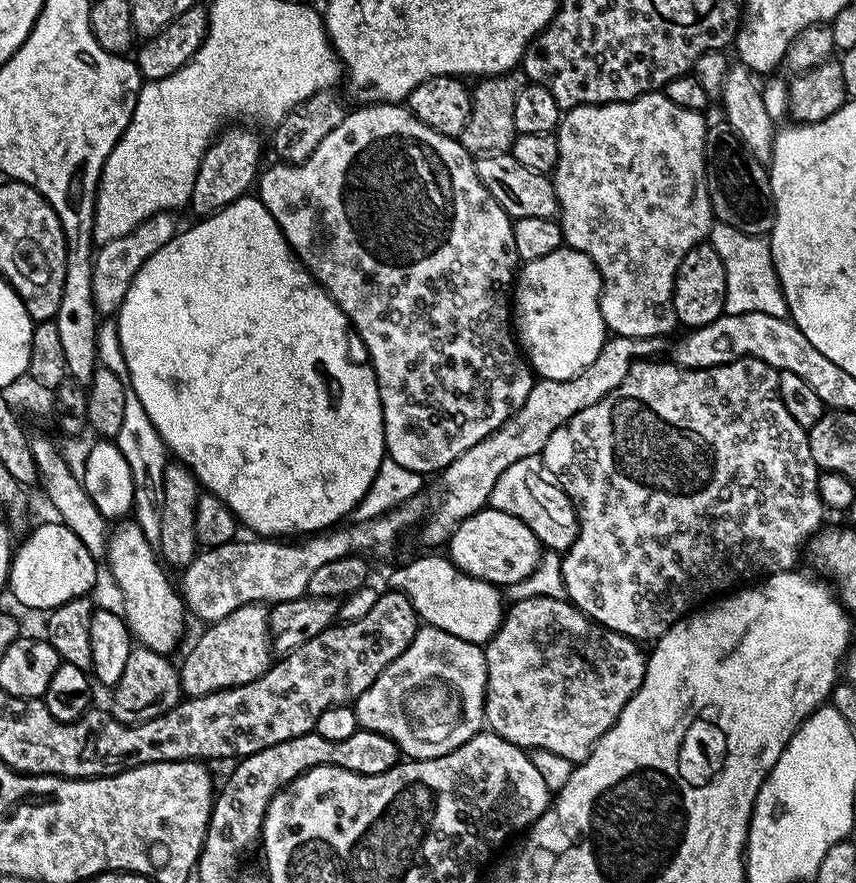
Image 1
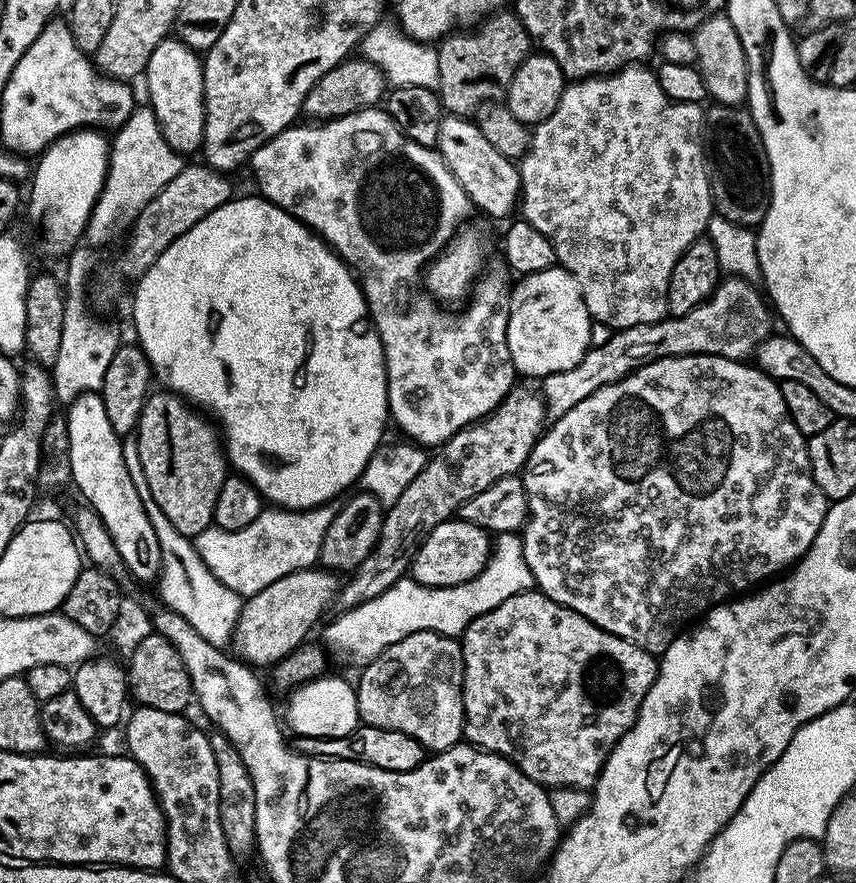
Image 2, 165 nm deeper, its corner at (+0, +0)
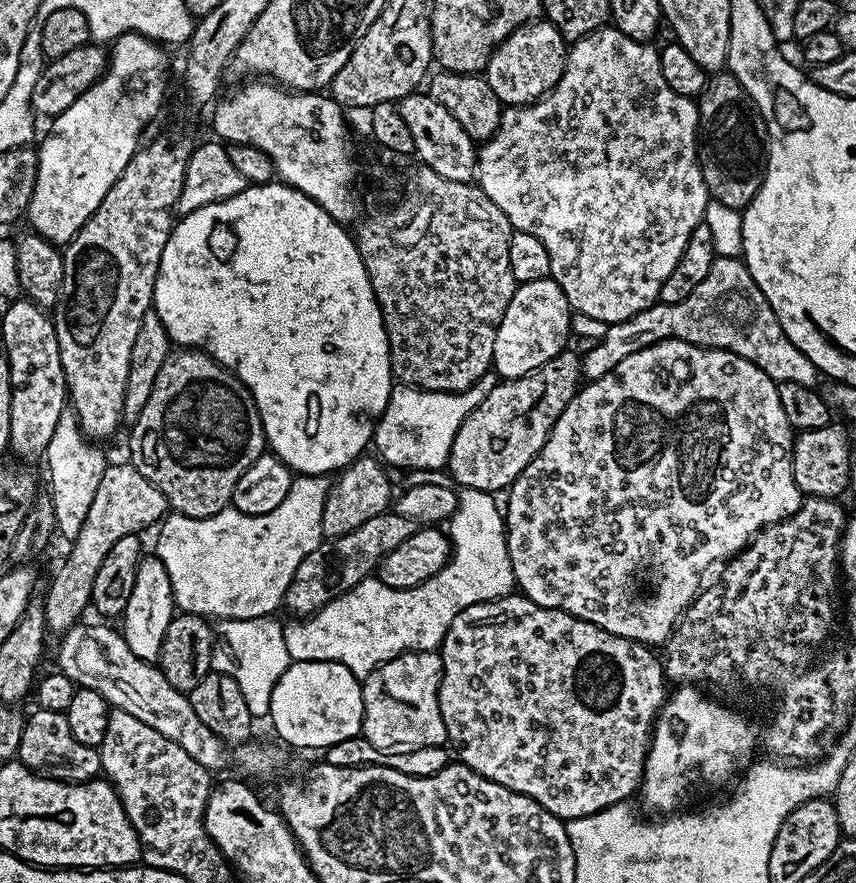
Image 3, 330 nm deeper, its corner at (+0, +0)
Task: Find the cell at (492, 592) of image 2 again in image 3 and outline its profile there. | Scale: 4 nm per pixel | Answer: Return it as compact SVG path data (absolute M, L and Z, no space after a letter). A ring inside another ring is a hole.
M473 488L463 489L458 496L458 505L456 513L446 522L446 535L452 546L452 554L442 566L442 570L438 570L438 574L434 574L426 582L422 582L413 588L391 588L386 586L379 578L369 578L358 582L358 586L354 586L348 592L340 592L333 596L329 604L324 604L314 615L301 619L296 624L288 624L284 630L286 638L286 650L288 651L289 661L298 660L333 660L342 666L346 666L357 678L363 678L368 675L380 664L384 664L387 660L393 660L396 656L402 655L404 652L430 652L439 649L440 643L444 640L446 630L450 630L450 622L454 622L454 618L458 618L458 614L462 614L462 610L466 610L466 606L474 606L481 604L487 600L497 600L503 596L513 595L516 588L516 579L514 578L514 570L510 562L510 554L508 553L508 530L506 527L506 516L496 505L497 497L491 492L483 492L482 490L474 490Z

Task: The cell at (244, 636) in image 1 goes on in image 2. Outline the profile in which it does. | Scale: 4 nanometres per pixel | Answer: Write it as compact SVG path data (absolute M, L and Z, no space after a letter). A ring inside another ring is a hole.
M313 566L286 574L278 578L278 582L270 582L266 590L258 590L258 594L247 597L234 633L235 651L239 659L252 666L279 664L285 656L309 639L308 631L319 622L328 604L330 608L341 587L342 580L337 573Z

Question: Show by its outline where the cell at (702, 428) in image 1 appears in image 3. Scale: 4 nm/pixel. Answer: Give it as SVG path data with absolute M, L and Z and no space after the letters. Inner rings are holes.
M660 340L646 346L638 350L638 354L630 354L630 358L622 358L622 362L618 362L618 366L610 370L610 374L585 383L562 410L542 450L529 462L526 470L522 470L511 488L507 489L508 553L516 588L538 606L561 608L563 612L597 624L599 628L615 636L649 646L667 644L676 623L702 591L700 575L719 560L731 560L742 549L747 548L763 528L788 519L800 509L802 493L794 482L792 469L794 430L782 410L776 386L777 381L771 380L762 369L754 366L754 362L738 354L717 348L699 348L681 340ZM647 568L656 571L656 581L652 584L652 593L639 600L636 597L636 587L640 580L636 577L636 572L644 572Z

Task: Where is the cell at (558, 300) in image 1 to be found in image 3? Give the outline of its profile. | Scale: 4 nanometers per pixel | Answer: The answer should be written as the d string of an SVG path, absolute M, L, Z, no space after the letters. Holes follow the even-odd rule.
M549 278L519 285L498 326L492 355L495 375L505 380L519 380L565 351L567 344L564 343L570 340L572 331L572 314L566 294L556 280Z

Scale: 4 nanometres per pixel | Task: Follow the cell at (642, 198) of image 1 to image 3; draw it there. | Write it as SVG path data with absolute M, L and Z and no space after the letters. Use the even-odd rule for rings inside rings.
M615 26L599 28L597 32L591 32L584 39L575 41L568 49L568 61L566 62L564 73L558 82L558 86L554 86L547 96L541 96L535 104L505 107L500 114L499 130L489 140L483 141L479 145L478 155L476 157L475 183L484 192L484 196L490 198L490 202L494 202L494 206L498 206L498 210L502 210L502 214L506 214L506 218L511 222L515 231L534 234L534 238L538 238L538 242L542 242L542 246L546 246L546 254L550 254L551 279L556 280L558 286L562 286L562 290L566 294L568 304L571 306L572 311L590 314L590 318L598 318L607 324L617 324L623 320L629 320L634 314L646 310L651 304L659 301L662 282L666 282L666 278L670 278L670 270L674 270L674 266L678 266L678 258L682 258L682 250L686 250L686 242L690 242L690 234L694 234L694 226L704 223L704 211L708 203L710 203L710 197L706 190L706 182L702 178L702 170L700 169L700 161L698 159L700 109L697 101L693 97L674 94L674 90L670 90L670 85L666 82L666 78L662 78L659 51L655 47L652 49L652 47L653 45L651 43L635 41L633 38L627 37L626 34L620 32Z

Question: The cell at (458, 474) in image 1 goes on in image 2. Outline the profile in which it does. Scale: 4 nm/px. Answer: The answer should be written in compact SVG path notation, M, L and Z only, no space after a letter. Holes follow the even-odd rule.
M728 276L721 279L712 297L690 310L690 314L668 316L653 324L613 331L610 342L606 342L606 346L589 347L578 366L543 377L542 395L547 415L555 418L566 414L574 410L578 402L583 402L590 398L590 394L602 390L602 386L618 382L636 369L662 358L721 356L727 360L747 361L760 347L761 342L774 332L774 316L770 311L769 301L765 293L756 287L753 281L742 280L739 276Z

